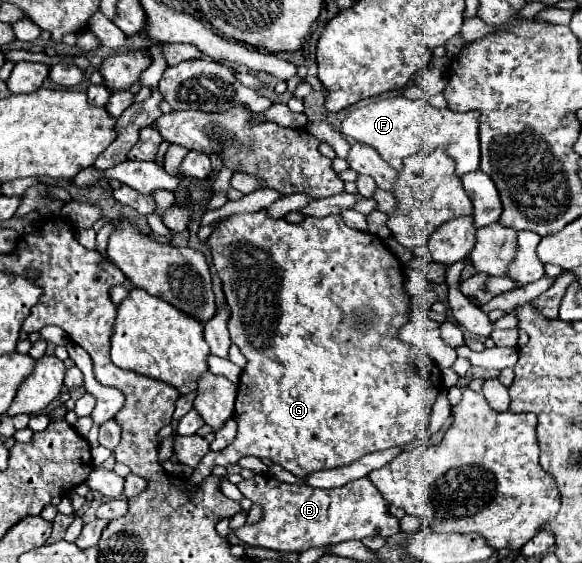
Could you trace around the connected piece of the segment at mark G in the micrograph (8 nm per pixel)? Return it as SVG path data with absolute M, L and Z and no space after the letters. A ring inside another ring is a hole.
M260 209L256 213L230 215L226 219L216 221L212 227L214 227L212 235L208 237L206 243L212 251L214 267L222 279L222 289L224 289L224 295L226 295L226 301L228 301L228 307L232 313L232 317L228 321L230 337L232 337L232 343L236 343L240 347L242 355L248 359L248 365L244 367L244 371L240 375L240 383L238 383L238 397L236 397L236 411L234 411L234 419L238 423L236 439L226 449L208 451L202 457L200 465L194 469L194 473L188 479L190 485L202 483L210 475L214 465L238 463L238 459L244 455L272 459L274 463L282 465L284 469L288 469L290 473L294 473L296 477L302 479L314 471L336 469L342 463L350 465L350 461L358 461L360 457L374 453L374 451L406 445L414 437L418 437L420 431L428 429L432 405L442 389L442 375L440 375L440 369L436 367L436 363L432 359L428 359L428 355L418 353L418 351L414 351L414 347L404 345L396 339L398 329L408 321L408 317L406 317L408 295L404 291L404 273L402 273L404 267L380 237L376 237L372 233L350 229L342 221L340 215L322 217L322 219L306 215L304 221L300 221L300 223L288 223L286 219L268 217L266 209Z

